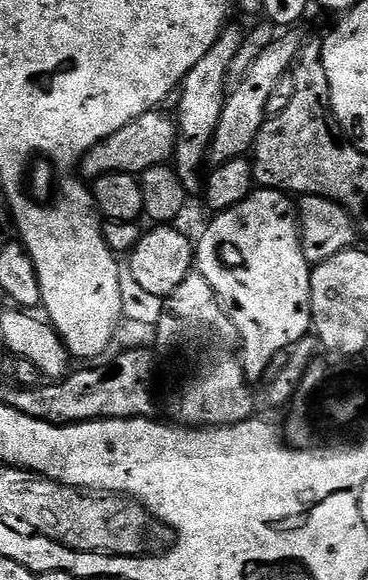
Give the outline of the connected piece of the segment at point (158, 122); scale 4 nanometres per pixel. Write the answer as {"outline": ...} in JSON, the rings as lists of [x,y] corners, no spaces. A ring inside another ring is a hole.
{"outline":[[[161,111],[144,113],[139,119],[127,123],[127,127],[119,127],[115,135],[95,143],[95,147],[88,149],[79,166],[79,173],[85,179],[96,179],[108,173],[140,175],[151,167],[166,164],[172,158],[176,146],[177,126],[174,118],[164,117]]]}

